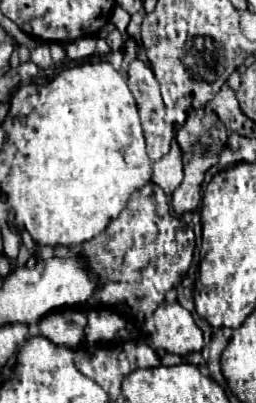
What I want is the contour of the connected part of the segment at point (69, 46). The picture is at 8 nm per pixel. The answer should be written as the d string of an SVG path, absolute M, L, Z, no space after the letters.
M81 36L81 38L69 40L63 46L63 50L65 50L65 56L71 60L85 60L97 52L97 44L95 44L95 38Z

